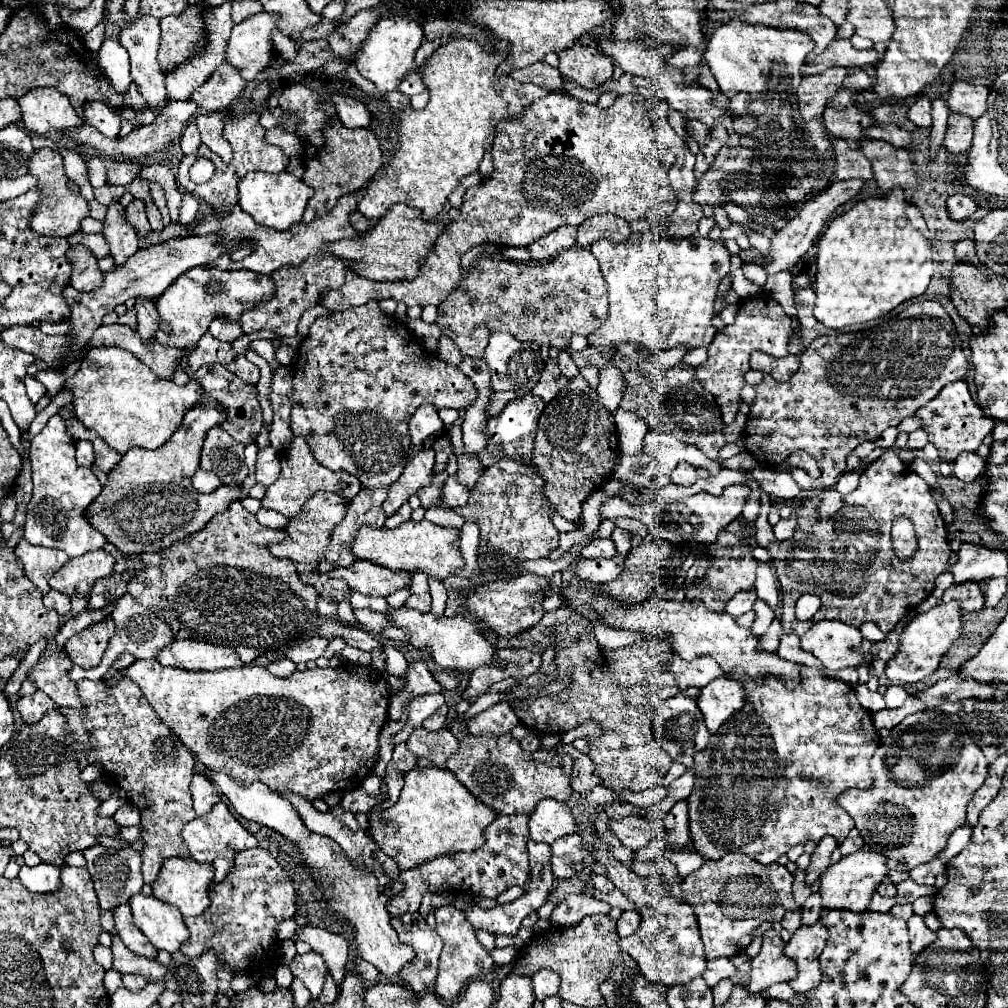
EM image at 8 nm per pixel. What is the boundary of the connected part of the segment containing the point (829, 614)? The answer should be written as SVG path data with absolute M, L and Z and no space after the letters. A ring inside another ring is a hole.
M885 450L883 456L877 458L875 462L871 462L865 470L865 480L871 480L883 488L877 504L873 504L873 508L843 506L841 510L865 510L865 514L869 514L869 518L873 518L877 522L881 534L885 534L885 530L891 530L893 518L897 518L897 514L907 514L913 520L917 538L917 550L913 562L897 562L897 558L893 558L892 546L889 550L877 550L877 554L861 552L859 564L805 562L805 564L809 564L809 570L837 570L841 578L843 576L849 578L849 580L845 580L845 584L837 580L839 590L817 590L817 586L809 586L809 582L801 582L801 578L793 578L793 574L785 574L785 560L777 560L773 566L777 568L777 578L781 584L781 604L783 604L781 606L781 624L783 624L785 634L803 636L805 630L809 630L811 624L815 624L819 620L841 620L851 626L861 626L863 622L875 622L877 626L887 626L887 632L891 632L893 626L903 616L907 616L907 612L911 612L917 604L921 604L925 598L931 596L933 582L941 572L945 572L945 566L947 566L947 560L951 554L947 526L941 520L937 502L933 502L929 486L923 482L923 478L909 474L909 472L903 472L903 474L899 472L899 470L907 470L907 468L909 466L897 458L895 450ZM857 568L861 568L861 570L855 574L853 570L857 570ZM851 578L853 578L853 582L851 582ZM853 585L859 587L855 594L852 592ZM801 594L819 596L821 608L815 614L815 618L819 618L819 620L805 620L805 622L797 620L795 602L801 598Z

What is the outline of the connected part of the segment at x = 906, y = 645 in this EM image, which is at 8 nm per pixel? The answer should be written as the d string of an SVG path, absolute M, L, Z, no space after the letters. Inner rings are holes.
M947 602L947 604L939 604L935 608L931 608L929 612L923 612L919 616L915 616L907 628L901 632L899 638L899 650L897 654L887 662L885 666L885 676L891 682L919 682L923 678L927 678L929 674L933 674L939 666L941 656L951 648L951 644L959 638L961 632L961 612L957 602Z

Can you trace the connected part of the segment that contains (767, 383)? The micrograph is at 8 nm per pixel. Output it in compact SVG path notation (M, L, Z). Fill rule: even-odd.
M925 300L925 302L913 302L909 308L905 308L901 314L897 314L895 318L887 320L887 322L881 322L873 328L867 328L867 330L859 330L859 332L839 332L839 334L829 334L829 336L819 336L815 338L807 348L805 352L801 354L801 366L799 370L787 380L787 382L777 382L775 378L769 378L769 374L763 376L763 382L755 388L755 400L751 404L751 410L747 414L747 426L745 426L745 448L749 450L749 454L761 464L761 466L779 466L783 464L791 452L795 450L807 450L819 464L821 468L821 480L825 484L825 488L831 488L835 486L835 482L839 480L839 476L845 472L845 458L849 456L849 452L853 448L857 448L857 444L869 440L869 442L875 442L881 432L889 426L897 426L903 418L907 416L913 416L921 406L917 406L917 402L909 402L909 398L935 398L939 394L939 390L945 386L945 384L951 384L951 382L957 382L961 380L965 374L967 374L967 358L965 358L965 352L963 352L963 342L961 342L961 336L955 332L955 324L951 322L949 314L943 310L943 306L939 302L933 302L933 300Z

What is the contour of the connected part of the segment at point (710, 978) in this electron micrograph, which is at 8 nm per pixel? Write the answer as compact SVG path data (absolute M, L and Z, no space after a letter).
M715 958L707 962L707 970L701 976L707 982L707 986L715 986L719 980L729 978L733 974L735 974L735 966L729 958Z

